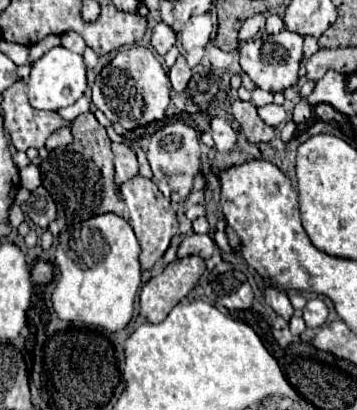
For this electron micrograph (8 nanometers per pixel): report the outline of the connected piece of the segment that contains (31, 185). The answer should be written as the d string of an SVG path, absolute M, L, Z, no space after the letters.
M31 163L31 165L27 165L25 169L21 169L19 173L21 173L21 185L23 185L25 189L35 191L35 189L41 185L41 175L39 175L39 169L37 169L33 163Z

